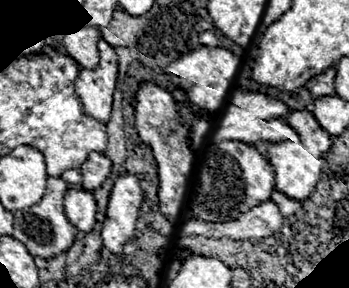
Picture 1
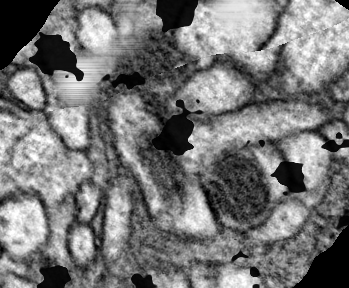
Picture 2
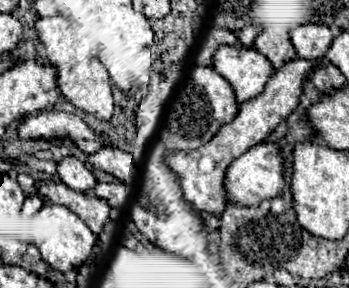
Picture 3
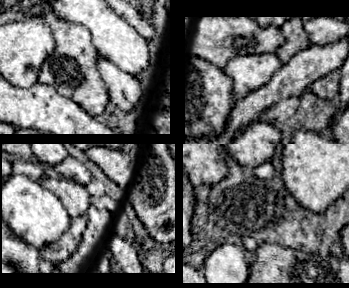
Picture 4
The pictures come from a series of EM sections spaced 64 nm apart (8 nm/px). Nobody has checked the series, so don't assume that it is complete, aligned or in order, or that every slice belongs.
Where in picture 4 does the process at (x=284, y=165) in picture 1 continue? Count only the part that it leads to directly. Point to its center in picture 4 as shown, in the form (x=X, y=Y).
(x=250, y=71)

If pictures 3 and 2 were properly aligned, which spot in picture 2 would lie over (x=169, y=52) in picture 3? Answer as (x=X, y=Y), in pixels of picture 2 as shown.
(x=271, y=262)

